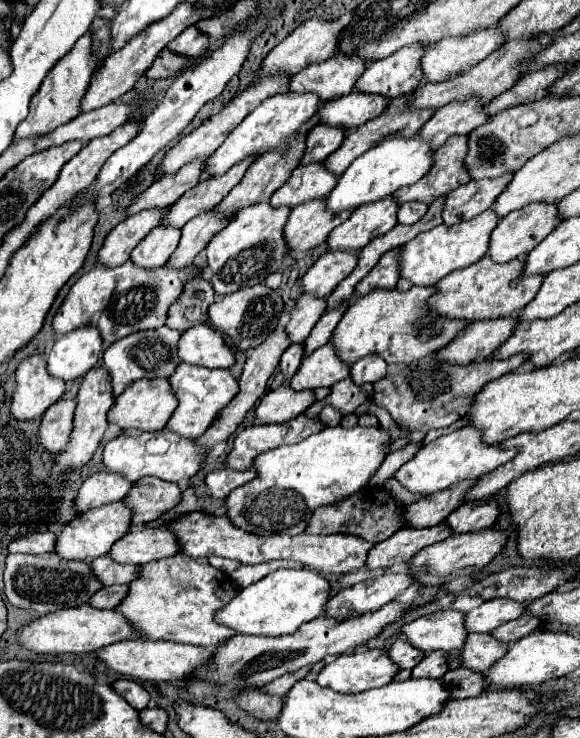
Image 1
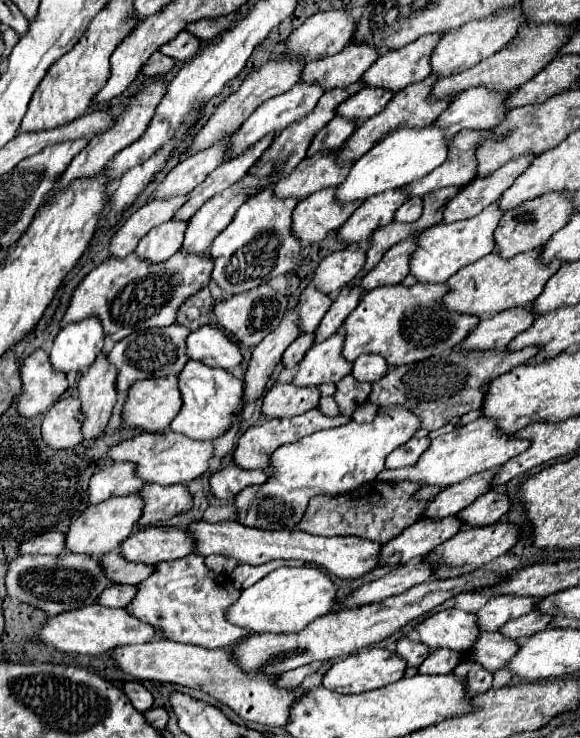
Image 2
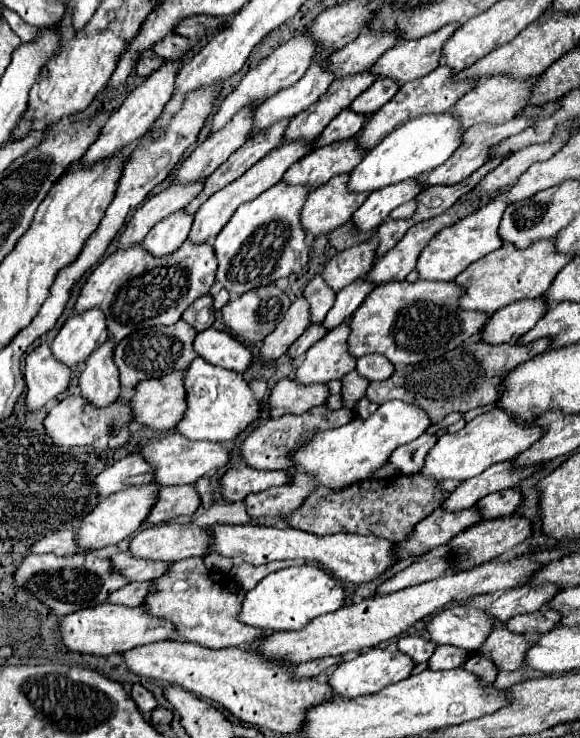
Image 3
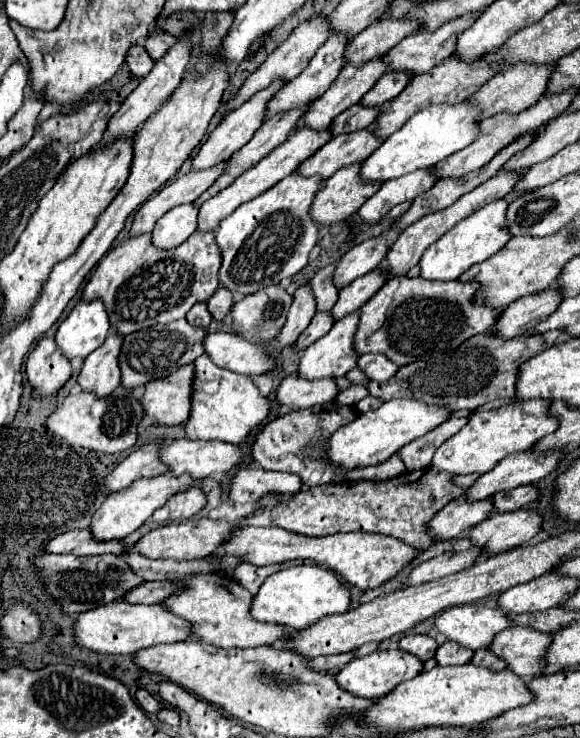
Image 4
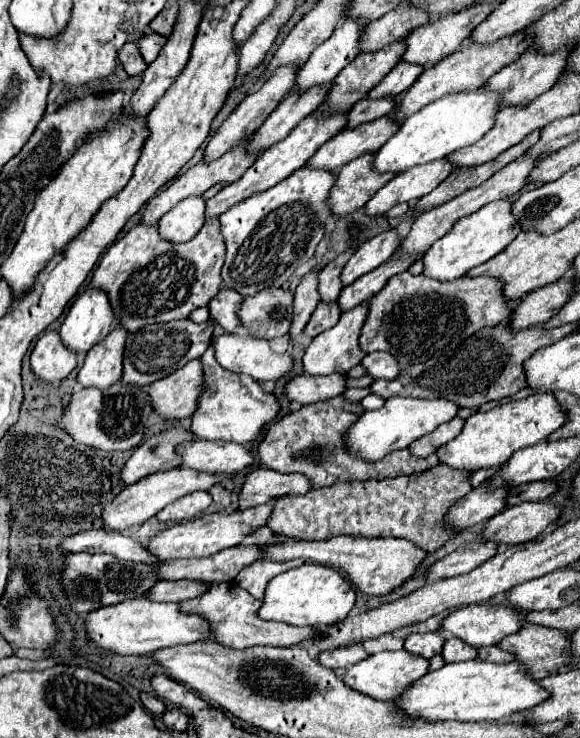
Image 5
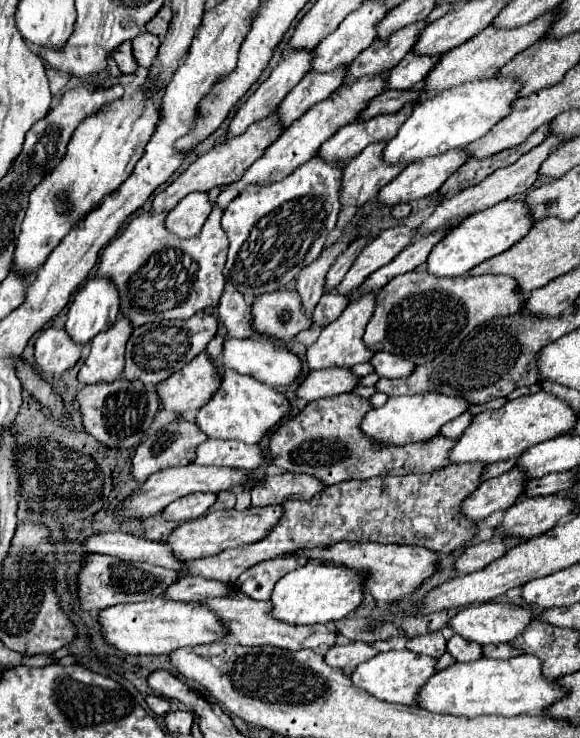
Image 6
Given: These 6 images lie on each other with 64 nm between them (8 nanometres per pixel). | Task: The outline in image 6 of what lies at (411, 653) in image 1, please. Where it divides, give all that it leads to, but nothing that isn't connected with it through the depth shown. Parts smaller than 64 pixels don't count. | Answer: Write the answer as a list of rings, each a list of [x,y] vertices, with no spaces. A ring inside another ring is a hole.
[[[430,632],[430,634],[420,634],[420,636],[414,636],[408,640],[406,644],[408,650],[412,652],[418,652],[418,654],[426,654],[426,656],[432,656],[432,658],[438,658],[446,652],[446,640],[442,636],[442,632]]]

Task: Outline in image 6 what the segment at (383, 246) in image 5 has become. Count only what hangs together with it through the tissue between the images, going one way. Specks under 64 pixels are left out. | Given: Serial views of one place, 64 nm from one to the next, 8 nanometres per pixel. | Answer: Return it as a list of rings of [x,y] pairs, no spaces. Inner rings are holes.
[[[402,224],[380,232],[372,242],[368,242],[362,248],[362,252],[354,260],[352,268],[344,276],[340,288],[336,288],[338,294],[348,294],[354,288],[358,288],[358,284],[364,282],[364,278],[368,274],[372,274],[380,266],[388,264],[396,254],[400,254],[402,248],[410,244],[414,234],[416,234],[414,228],[408,228],[408,226],[402,226]]]

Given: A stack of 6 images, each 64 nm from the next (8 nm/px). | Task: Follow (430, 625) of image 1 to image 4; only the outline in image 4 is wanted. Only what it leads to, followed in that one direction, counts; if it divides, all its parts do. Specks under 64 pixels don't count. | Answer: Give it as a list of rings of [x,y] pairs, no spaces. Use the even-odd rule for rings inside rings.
[[[464,604],[464,606],[454,606],[448,608],[440,614],[436,614],[434,618],[434,628],[446,636],[446,640],[458,642],[460,646],[478,650],[478,648],[486,648],[492,642],[492,636],[496,636],[498,632],[510,628],[512,622],[508,616],[504,616],[498,608],[488,608],[484,604]]]

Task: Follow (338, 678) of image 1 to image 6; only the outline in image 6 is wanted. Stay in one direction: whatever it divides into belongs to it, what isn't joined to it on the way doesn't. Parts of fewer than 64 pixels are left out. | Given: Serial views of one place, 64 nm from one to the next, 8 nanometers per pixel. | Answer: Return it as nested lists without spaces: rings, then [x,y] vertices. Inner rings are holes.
[[[400,650],[400,652],[380,652],[374,658],[366,660],[364,664],[356,666],[354,672],[350,674],[350,680],[354,686],[366,690],[368,694],[376,696],[378,700],[384,702],[396,702],[396,704],[414,704],[414,698],[418,690],[424,686],[424,682],[436,674],[434,668],[436,660],[428,658],[424,654],[414,654],[410,650]]]

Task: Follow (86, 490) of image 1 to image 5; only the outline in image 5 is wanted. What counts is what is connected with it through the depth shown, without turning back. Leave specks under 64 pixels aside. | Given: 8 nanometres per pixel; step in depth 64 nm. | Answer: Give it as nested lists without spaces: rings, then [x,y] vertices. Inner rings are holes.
[[[174,428],[144,440],[120,470],[120,482],[128,486],[150,474],[176,468],[174,448],[180,444],[180,440],[194,440],[194,436],[190,430]]]

